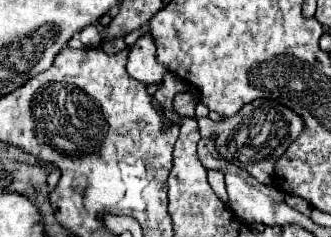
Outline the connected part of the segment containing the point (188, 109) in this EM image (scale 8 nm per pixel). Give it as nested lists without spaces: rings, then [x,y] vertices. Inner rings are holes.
[[[179,92],[173,98],[173,110],[181,118],[195,118],[195,104],[197,102],[199,102],[199,98],[193,92]]]

